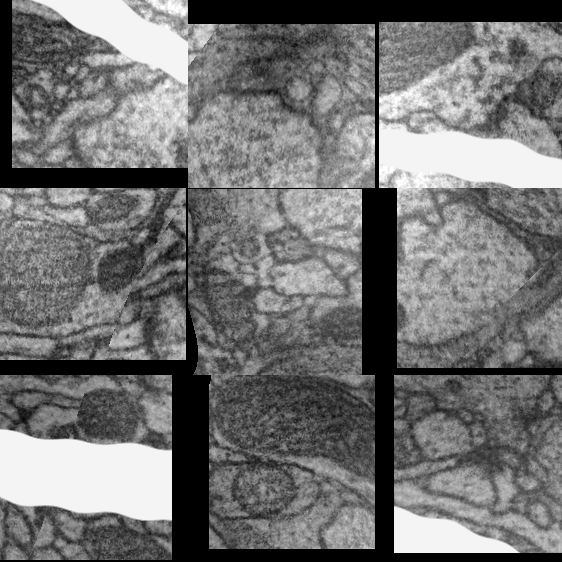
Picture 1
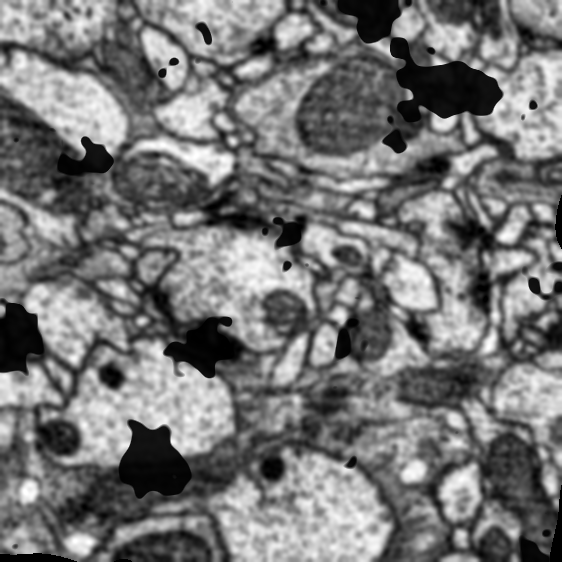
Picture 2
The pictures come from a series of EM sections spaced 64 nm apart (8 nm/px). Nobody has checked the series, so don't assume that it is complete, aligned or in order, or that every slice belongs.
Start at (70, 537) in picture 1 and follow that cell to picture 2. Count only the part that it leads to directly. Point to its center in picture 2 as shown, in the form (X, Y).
(350, 290)

